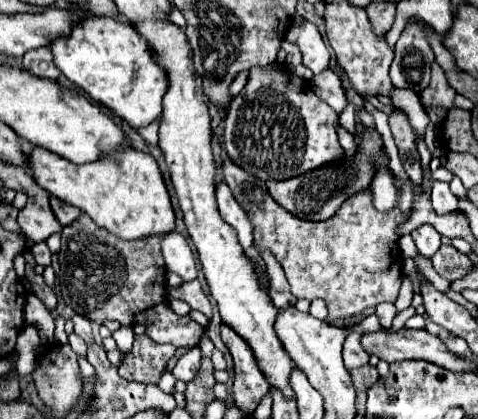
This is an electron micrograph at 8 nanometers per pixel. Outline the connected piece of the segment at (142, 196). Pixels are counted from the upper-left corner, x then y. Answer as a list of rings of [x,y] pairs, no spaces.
[[[33,147],[27,153],[29,173],[35,183],[63,203],[79,207],[99,227],[115,233],[121,239],[141,239],[147,235],[165,235],[175,229],[175,215],[165,189],[157,161],[133,147],[121,147],[113,153],[103,153],[95,163],[71,163],[53,151]]]

